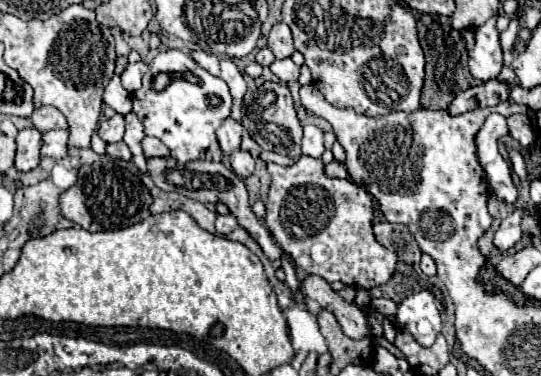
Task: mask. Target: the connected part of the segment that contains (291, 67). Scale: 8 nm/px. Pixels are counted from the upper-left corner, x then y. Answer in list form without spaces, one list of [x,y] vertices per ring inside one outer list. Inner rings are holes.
[[[284,58],[284,60],[274,60],[270,70],[282,80],[282,82],[290,82],[290,80],[298,80],[298,66],[292,62],[292,58]]]

